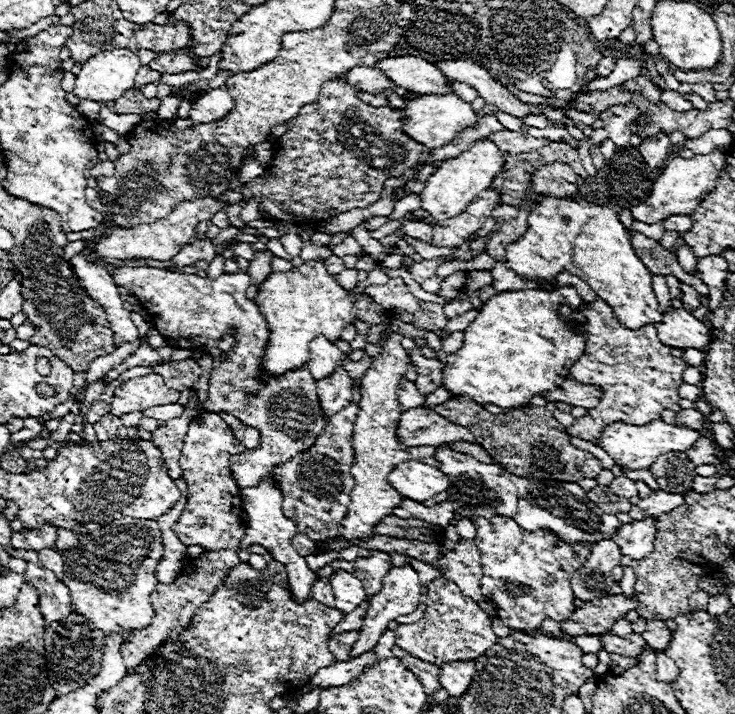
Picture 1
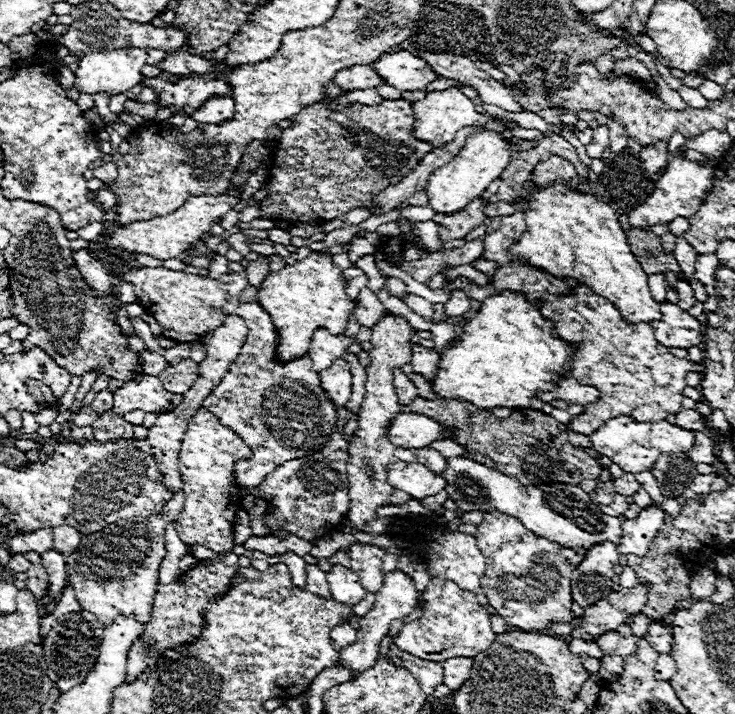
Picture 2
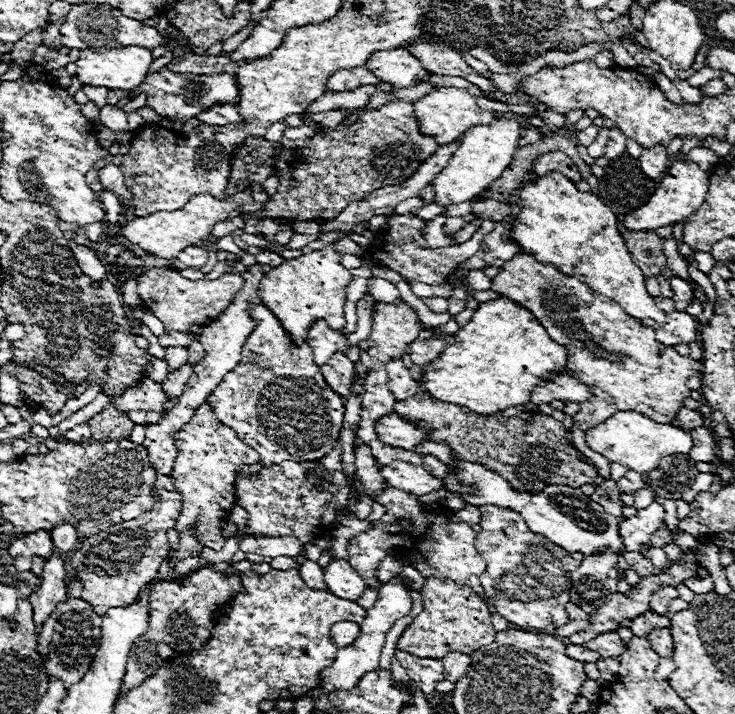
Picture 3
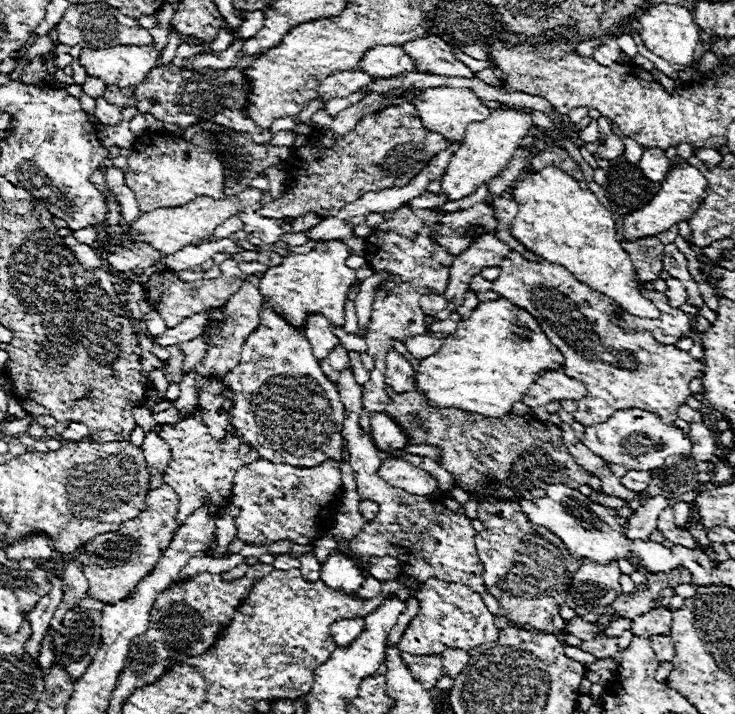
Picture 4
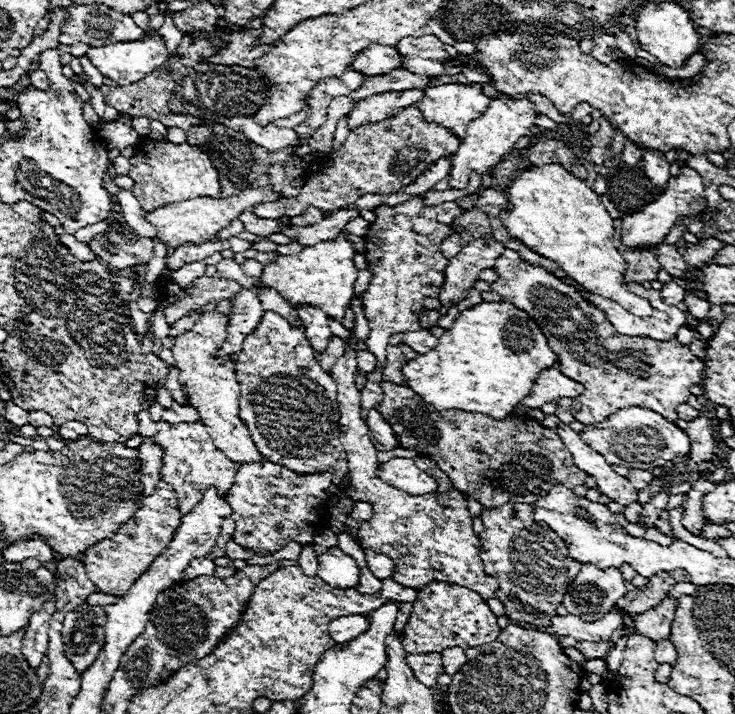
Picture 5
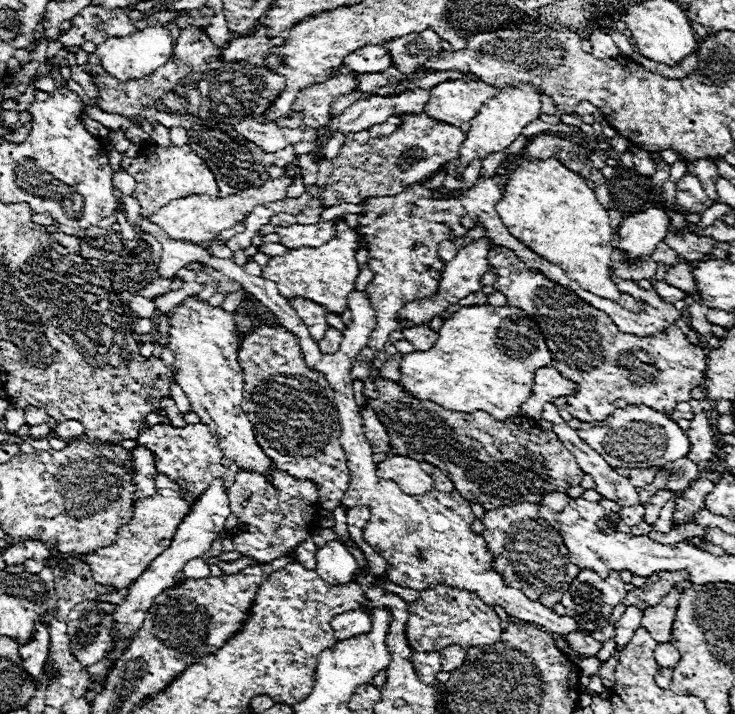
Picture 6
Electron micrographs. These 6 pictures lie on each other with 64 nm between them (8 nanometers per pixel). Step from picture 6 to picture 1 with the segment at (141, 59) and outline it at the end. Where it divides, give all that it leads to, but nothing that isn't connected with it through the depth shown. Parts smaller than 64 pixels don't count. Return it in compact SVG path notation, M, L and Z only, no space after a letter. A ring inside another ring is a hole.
M114 50L90 58L76 76L74 94L80 100L110 102L134 86L140 68L136 52Z

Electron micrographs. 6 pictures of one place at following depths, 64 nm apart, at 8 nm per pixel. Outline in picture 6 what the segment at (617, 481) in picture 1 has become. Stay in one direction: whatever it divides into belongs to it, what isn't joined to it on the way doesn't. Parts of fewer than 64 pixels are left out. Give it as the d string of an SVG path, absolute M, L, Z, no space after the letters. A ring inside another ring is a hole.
M634 468L630 470L628 478L636 488L644 488L646 484L654 482L654 474L656 474L656 468Z

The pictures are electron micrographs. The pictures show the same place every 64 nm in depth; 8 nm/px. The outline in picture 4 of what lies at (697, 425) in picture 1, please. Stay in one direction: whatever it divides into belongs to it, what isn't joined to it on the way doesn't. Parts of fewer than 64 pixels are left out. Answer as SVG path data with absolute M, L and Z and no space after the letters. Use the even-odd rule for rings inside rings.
M684 404L684 406L678 408L678 418L684 420L684 422L698 422L698 420L702 420L702 414L698 410L692 410L692 408L688 408Z

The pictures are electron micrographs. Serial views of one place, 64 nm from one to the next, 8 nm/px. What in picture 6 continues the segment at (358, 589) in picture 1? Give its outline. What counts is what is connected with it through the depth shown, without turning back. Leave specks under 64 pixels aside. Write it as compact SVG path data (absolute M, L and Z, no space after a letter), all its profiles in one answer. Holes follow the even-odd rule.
M338 540L320 548L316 552L316 560L316 572L322 576L322 580L330 584L348 584L356 580L354 576L358 572L358 564Z

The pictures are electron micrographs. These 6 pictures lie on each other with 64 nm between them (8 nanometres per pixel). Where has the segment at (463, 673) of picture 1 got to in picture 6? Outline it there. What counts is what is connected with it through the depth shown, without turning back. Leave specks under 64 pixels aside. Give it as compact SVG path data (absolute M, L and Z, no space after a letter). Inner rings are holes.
M462 646L444 648L440 654L442 654L442 668L446 672L452 672L454 668L458 668L466 660L466 648L462 648Z

